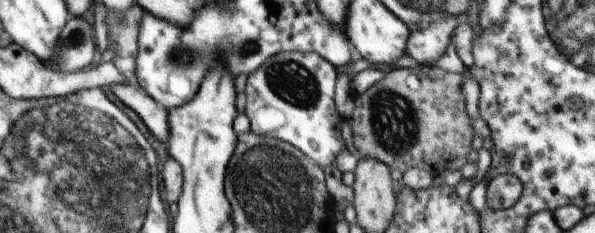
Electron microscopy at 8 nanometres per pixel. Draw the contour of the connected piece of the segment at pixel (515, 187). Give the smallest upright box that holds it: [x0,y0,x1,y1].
[487,174,523,211]

